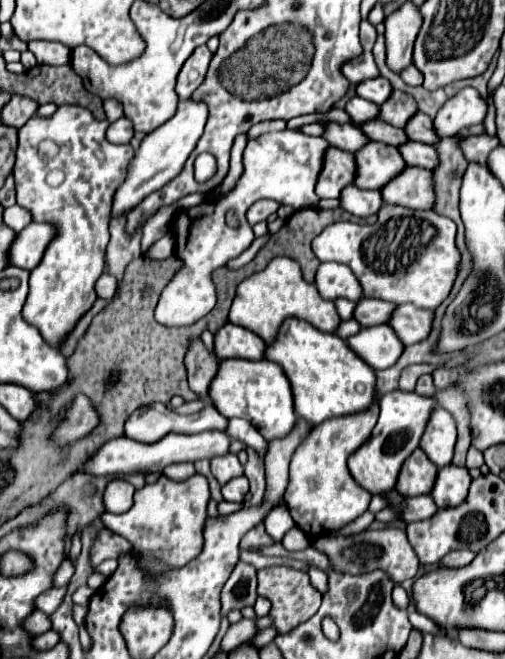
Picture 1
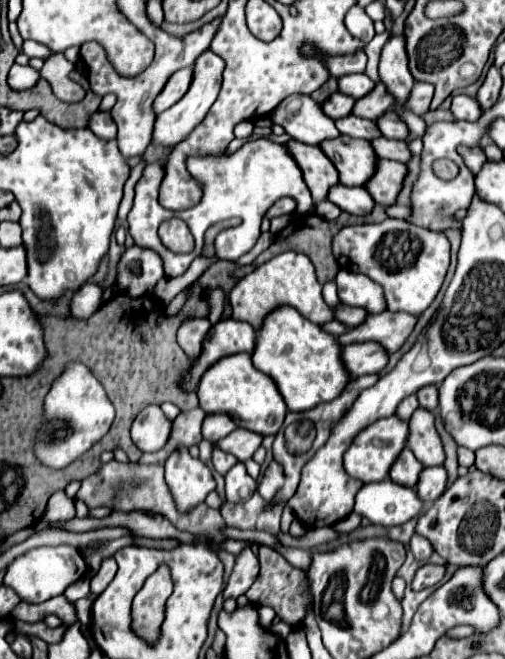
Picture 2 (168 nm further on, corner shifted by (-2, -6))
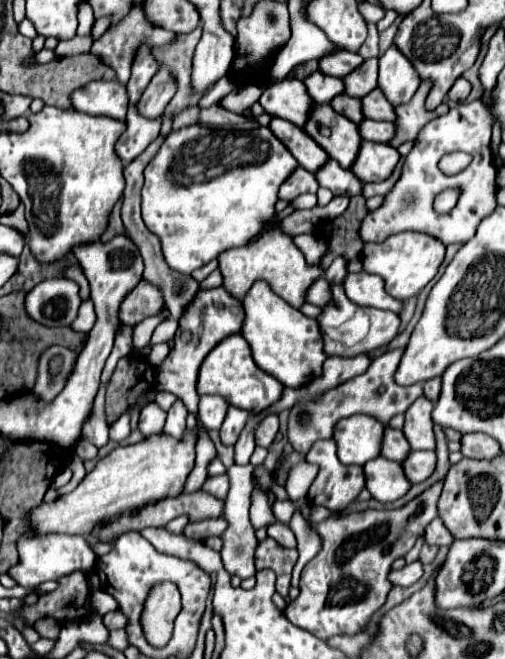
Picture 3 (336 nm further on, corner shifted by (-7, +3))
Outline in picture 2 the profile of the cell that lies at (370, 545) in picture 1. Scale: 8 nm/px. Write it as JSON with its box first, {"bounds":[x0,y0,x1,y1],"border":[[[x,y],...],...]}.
{"bounds":[410,533,434,561],"border":[[[418,533],[412,535],[412,539],[410,539],[410,549],[412,549],[412,553],[414,553],[414,557],[416,557],[418,561],[426,561],[426,559],[434,553],[434,549],[430,547],[430,541],[424,539],[424,537],[418,535]]]}

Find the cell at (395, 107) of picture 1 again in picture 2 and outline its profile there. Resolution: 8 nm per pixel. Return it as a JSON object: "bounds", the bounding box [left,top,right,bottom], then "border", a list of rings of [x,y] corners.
{"bounds":[354,81,394,119],"border":[[[378,81],[374,85],[374,91],[370,91],[370,95],[364,95],[362,99],[358,99],[354,103],[354,115],[364,117],[364,119],[378,119],[384,111],[388,111],[394,103],[394,99],[390,99],[392,95],[386,91],[386,87]]]}

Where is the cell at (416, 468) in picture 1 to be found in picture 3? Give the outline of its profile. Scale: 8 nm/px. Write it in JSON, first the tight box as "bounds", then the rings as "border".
{"bounds":[381,428,411,462],"border":[[[387,428],[385,430],[385,438],[383,438],[383,450],[381,456],[385,456],[387,460],[395,460],[395,462],[405,462],[405,458],[409,456],[411,446],[407,442],[407,438],[403,436],[401,430],[393,430]]]}

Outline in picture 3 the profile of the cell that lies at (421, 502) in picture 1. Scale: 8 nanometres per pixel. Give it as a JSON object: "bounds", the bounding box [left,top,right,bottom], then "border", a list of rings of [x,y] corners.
{"bounds":[363,456,411,504],"border":[[[383,456],[375,458],[375,462],[367,462],[363,470],[365,470],[365,488],[371,492],[371,498],[375,498],[381,504],[399,500],[411,488],[411,480],[405,476],[403,466]]]}

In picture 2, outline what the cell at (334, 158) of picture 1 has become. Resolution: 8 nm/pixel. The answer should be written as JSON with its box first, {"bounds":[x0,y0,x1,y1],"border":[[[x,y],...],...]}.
{"bounds":[284,141,338,201],"border":[[[298,141],[284,143],[286,149],[294,155],[294,161],[298,163],[304,181],[312,193],[314,201],[324,201],[328,195],[328,189],[338,183],[338,171],[330,163],[330,159],[322,153],[316,145],[306,145]]]}

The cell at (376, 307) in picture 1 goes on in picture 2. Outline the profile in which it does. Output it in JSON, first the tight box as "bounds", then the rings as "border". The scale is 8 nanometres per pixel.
{"bounds":[332,303,366,327],"border":[[[338,303],[338,307],[334,307],[332,313],[334,313],[334,319],[338,319],[340,323],[344,323],[346,327],[356,327],[366,317],[366,311],[364,309],[350,307],[350,305],[344,305],[344,303]]]}

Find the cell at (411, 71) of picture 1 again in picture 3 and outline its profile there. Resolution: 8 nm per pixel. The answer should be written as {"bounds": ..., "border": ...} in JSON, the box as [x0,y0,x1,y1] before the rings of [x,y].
{"bounds":[391,80,449,148],"border":[[[421,80],[421,86],[419,86],[419,90],[415,92],[415,96],[411,98],[411,102],[395,108],[395,112],[397,112],[397,122],[395,122],[397,134],[395,134],[395,138],[391,140],[391,146],[397,148],[399,144],[403,144],[403,142],[407,142],[407,140],[415,140],[417,134],[421,132],[421,128],[423,128],[431,118],[437,118],[437,116],[441,116],[441,114],[445,114],[445,112],[449,110],[445,102],[443,102],[441,106],[437,106],[435,110],[427,110],[427,108],[425,108],[425,98],[427,98],[431,86],[433,86],[431,80]]]}

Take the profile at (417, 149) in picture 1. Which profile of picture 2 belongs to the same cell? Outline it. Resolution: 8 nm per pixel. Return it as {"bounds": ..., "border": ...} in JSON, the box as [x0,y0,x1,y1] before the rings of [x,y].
{"bounds":[372,137,412,163],"border":[[[378,137],[372,141],[372,149],[378,157],[382,159],[394,159],[400,163],[406,163],[412,155],[408,151],[408,145],[404,141],[396,141],[396,139],[386,139],[386,137]]]}

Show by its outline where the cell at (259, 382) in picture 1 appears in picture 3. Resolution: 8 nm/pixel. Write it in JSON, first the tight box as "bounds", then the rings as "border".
{"bounds":[197,334,283,414],"border":[[[233,334],[231,338],[225,338],[223,342],[219,342],[219,346],[211,354],[207,354],[199,372],[201,372],[199,382],[197,382],[199,394],[203,394],[203,396],[205,394],[221,396],[229,404],[233,404],[241,410],[249,410],[251,414],[265,412],[275,402],[279,402],[281,396],[283,396],[283,386],[279,384],[279,380],[271,378],[271,374],[263,372],[253,362],[251,348],[241,334]]]}

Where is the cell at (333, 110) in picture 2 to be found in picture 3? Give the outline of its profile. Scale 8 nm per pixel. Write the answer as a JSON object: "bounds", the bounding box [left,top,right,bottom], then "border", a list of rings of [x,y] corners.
{"bounds":[305,72,345,104],"border":[[[315,72],[309,78],[305,78],[305,86],[317,104],[329,104],[335,96],[345,92],[345,84],[341,78],[331,78],[321,72]]]}

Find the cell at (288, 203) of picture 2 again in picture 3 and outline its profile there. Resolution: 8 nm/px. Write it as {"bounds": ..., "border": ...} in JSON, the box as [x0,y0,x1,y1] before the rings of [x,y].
{"bounds":[279,168,319,202],"border":[[[297,168],[291,178],[287,178],[287,182],[281,184],[279,188],[279,200],[285,200],[285,202],[291,202],[295,196],[299,194],[305,194],[305,192],[317,192],[319,188],[319,182],[317,178],[303,170],[303,168]]]}

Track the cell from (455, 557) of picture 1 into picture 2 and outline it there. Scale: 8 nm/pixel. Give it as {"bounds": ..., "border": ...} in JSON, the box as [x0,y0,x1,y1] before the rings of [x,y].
{"bounds":[412,563,444,591],"border":[[[426,563],[426,565],[422,565],[422,567],[416,571],[416,575],[414,575],[414,579],[412,579],[412,589],[414,589],[414,591],[420,591],[420,589],[426,589],[426,587],[432,587],[432,585],[436,585],[442,577],[444,577],[444,567]]]}

